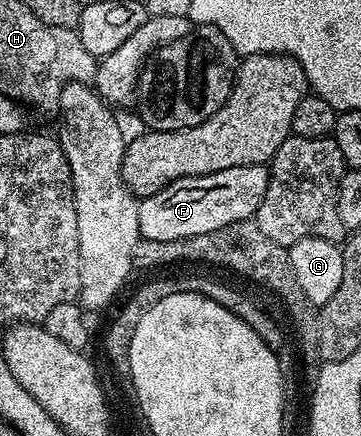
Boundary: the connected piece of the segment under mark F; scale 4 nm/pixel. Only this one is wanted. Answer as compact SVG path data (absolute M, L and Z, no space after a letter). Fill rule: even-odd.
M262 165L226 168L213 174L179 178L166 188L139 199L140 237L156 241L182 240L251 219L262 204L262 196L266 196L269 177L269 167Z

